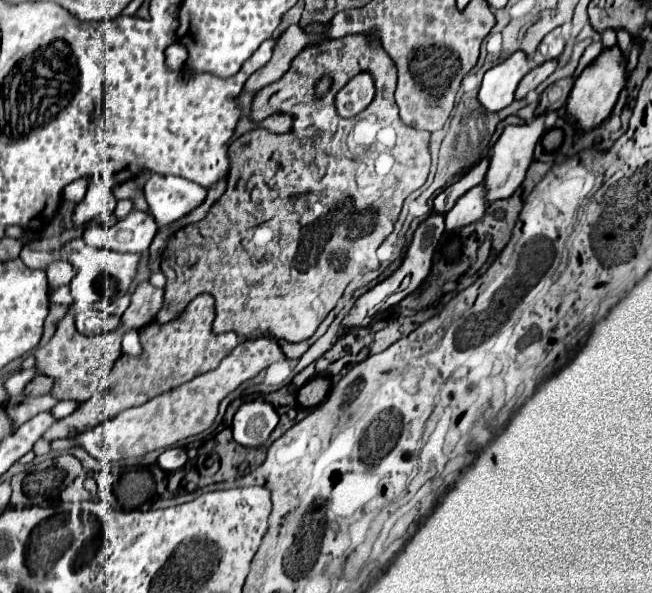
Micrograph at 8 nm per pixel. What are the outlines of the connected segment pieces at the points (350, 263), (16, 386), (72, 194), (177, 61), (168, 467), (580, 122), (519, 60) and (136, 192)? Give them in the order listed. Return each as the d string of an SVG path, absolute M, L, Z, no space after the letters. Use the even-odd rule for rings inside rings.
M348 35L336 41L304 49L284 73L282 79L260 89L252 103L252 119L264 119L274 113L292 117L292 129L284 135L270 131L250 131L230 145L230 175L226 193L212 205L206 219L182 227L168 243L162 255L162 271L168 279L166 301L158 313L158 323L174 321L188 303L200 293L216 297L216 319L212 333L236 331L240 341L268 337L286 339L290 343L306 341L314 335L324 317L336 307L348 283L362 267L378 269L380 261L376 249L392 233L394 223L402 211L404 199L426 183L430 171L430 133L406 127L398 117L394 101L396 67L388 53L370 37ZM368 71L376 83L374 101L358 117L342 119L336 113L336 93L358 73ZM322 77L330 77L332 85L326 95L316 95L316 85ZM306 103L314 113L294 115L294 105ZM368 119L376 123L376 149L370 137L370 153L356 153L350 149L348 137L356 123Z
M22 369L20 373L16 373L16 375L12 375L12 377L8 377L6 379L6 391L14 397L14 395L20 395L22 393L22 389L24 389L24 385L30 381L34 377L34 369Z
M78 179L78 181L70 183L70 185L64 189L64 199L72 201L72 203L78 203L78 201L84 197L86 189L88 189L88 181L86 181L86 179Z
M172 43L172 45L166 49L166 63L168 63L168 67L170 67L172 71L174 71L174 69L180 69L186 59L188 59L188 51L184 49L184 45Z
M170 447L170 449L166 449L166 451L158 457L158 465L160 465L164 471L176 471L176 469L180 469L180 467L186 463L186 459L188 459L188 455L186 455L184 449L180 449L180 447Z
M618 47L606 49L598 59L582 71L582 75L574 81L574 87L570 91L570 97L566 101L566 119L578 129L578 131L590 131L598 127L616 105L616 99L626 83L626 61Z
M516 51L512 57L500 65L486 71L482 87L478 91L478 101L488 113L498 113L514 101L514 91L522 77L530 71L528 57L522 51Z
M133 179L127 180L123 183L117 184L114 189L114 197L120 201L120 199L130 199L134 203L132 209L140 209L140 211L146 211L150 213L148 209L148 203L144 201L143 190L134 183Z

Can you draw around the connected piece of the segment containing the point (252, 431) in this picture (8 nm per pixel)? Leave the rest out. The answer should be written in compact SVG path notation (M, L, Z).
M250 401L244 403L234 415L232 433L234 441L242 447L262 447L268 445L268 437L278 425L278 413L270 403Z

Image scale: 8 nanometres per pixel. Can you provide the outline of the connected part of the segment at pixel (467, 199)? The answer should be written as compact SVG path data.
M476 185L474 189L470 189L468 193L464 193L464 197L460 197L458 203L444 217L444 221L446 221L446 233L452 233L452 231L456 231L460 227L476 223L478 219L482 219L484 211L486 211L484 187Z

